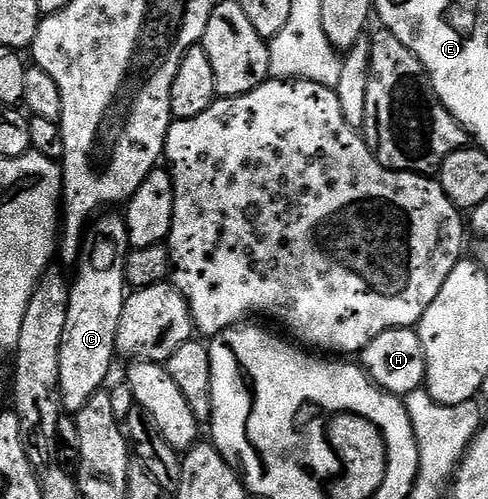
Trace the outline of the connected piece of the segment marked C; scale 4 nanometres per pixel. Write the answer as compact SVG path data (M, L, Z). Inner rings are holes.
M104 212L87 227L80 248L80 259L74 263L76 279L71 279L70 308L66 312L66 332L62 332L62 348L58 356L58 384L60 404L69 415L75 416L99 390L105 389L104 381L112 370L112 361L117 361L116 337L118 320L122 320L122 308L126 297L124 269L129 252L128 225L116 212Z

